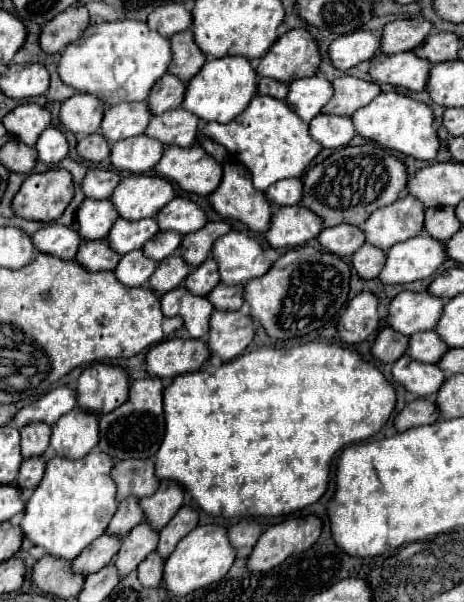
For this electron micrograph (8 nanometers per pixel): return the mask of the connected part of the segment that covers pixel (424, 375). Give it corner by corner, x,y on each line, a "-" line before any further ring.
410,355
400,357
392,367
394,379
406,387
408,393
418,397
432,397
442,387
446,373
438,365
414,361

